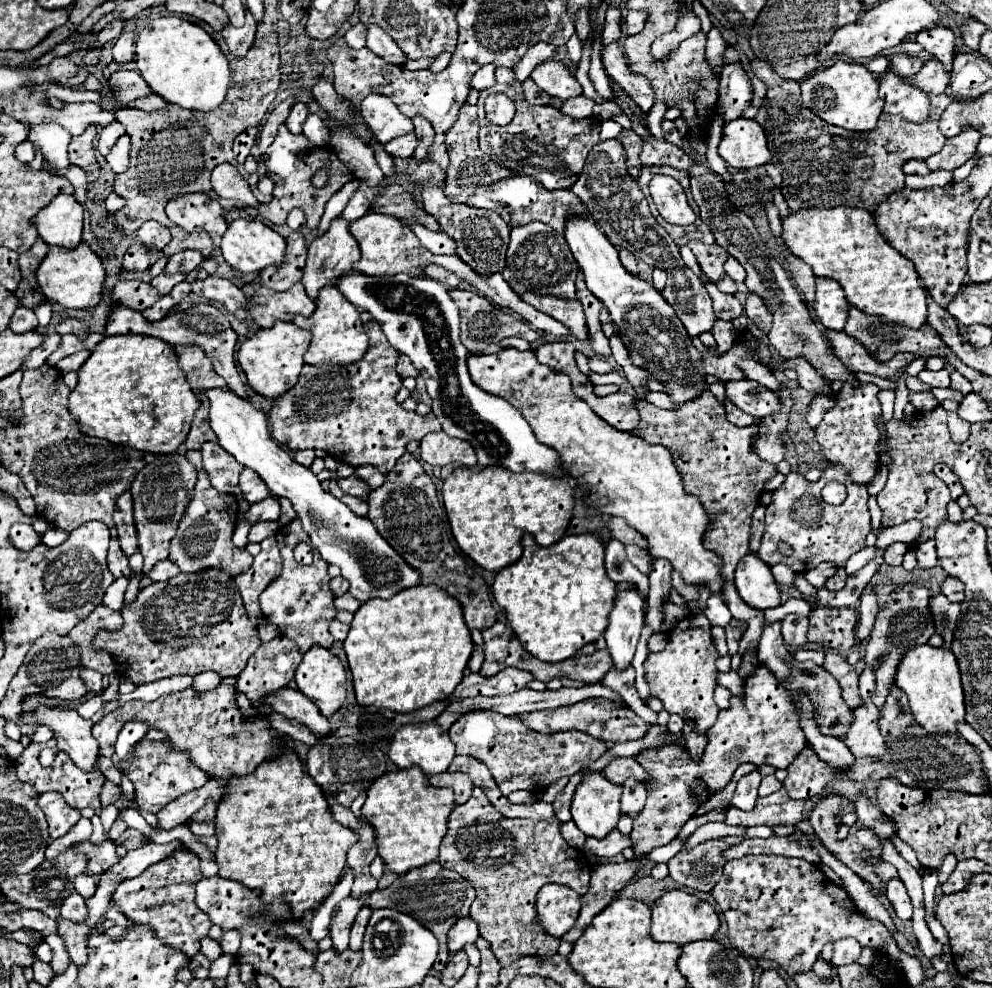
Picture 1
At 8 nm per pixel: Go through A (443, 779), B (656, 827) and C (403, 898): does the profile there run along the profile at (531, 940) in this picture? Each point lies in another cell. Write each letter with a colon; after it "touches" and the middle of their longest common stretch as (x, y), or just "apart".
A: touches (467, 799)
B: touches (589, 881)
C: touches (463, 878)

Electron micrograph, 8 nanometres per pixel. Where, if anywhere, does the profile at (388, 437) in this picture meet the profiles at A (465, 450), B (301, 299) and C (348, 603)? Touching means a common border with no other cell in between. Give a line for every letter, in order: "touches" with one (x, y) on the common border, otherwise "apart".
A: touches (430, 432)
B: apart
C: apart

